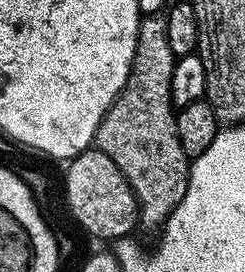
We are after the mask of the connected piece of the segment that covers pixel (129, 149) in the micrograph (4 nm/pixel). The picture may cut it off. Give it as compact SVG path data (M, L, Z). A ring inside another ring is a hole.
M146 16L138 23L136 52L122 91L115 96L108 112L94 133L93 145L128 180L138 201L141 229L161 231L170 214L184 200L190 183L191 155L184 152L178 135L176 107L172 96L175 56L168 45L165 17Z

